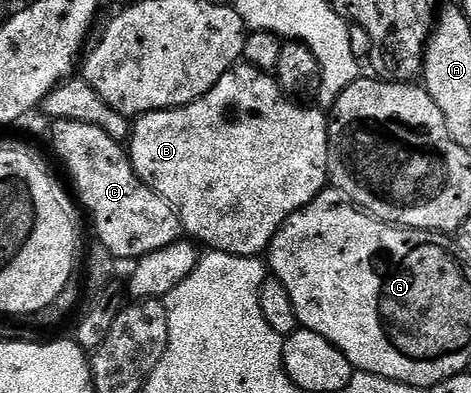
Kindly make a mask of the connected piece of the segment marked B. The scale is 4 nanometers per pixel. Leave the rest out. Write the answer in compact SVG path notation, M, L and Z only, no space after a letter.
M236 64L231 67L217 84L205 95L191 102L188 106L176 106L173 110L155 110L152 114L143 114L134 119L129 135L129 157L135 174L153 192L160 194L177 212L179 225L187 230L196 243L202 244L211 250L220 250L226 254L236 254L242 258L254 258L262 255L275 239L275 233L283 226L283 222L291 214L309 205L328 185L327 157L329 156L329 140L327 128L329 118L322 109L302 110L298 101L292 100L283 93L278 81L268 71L258 70L246 64Z

